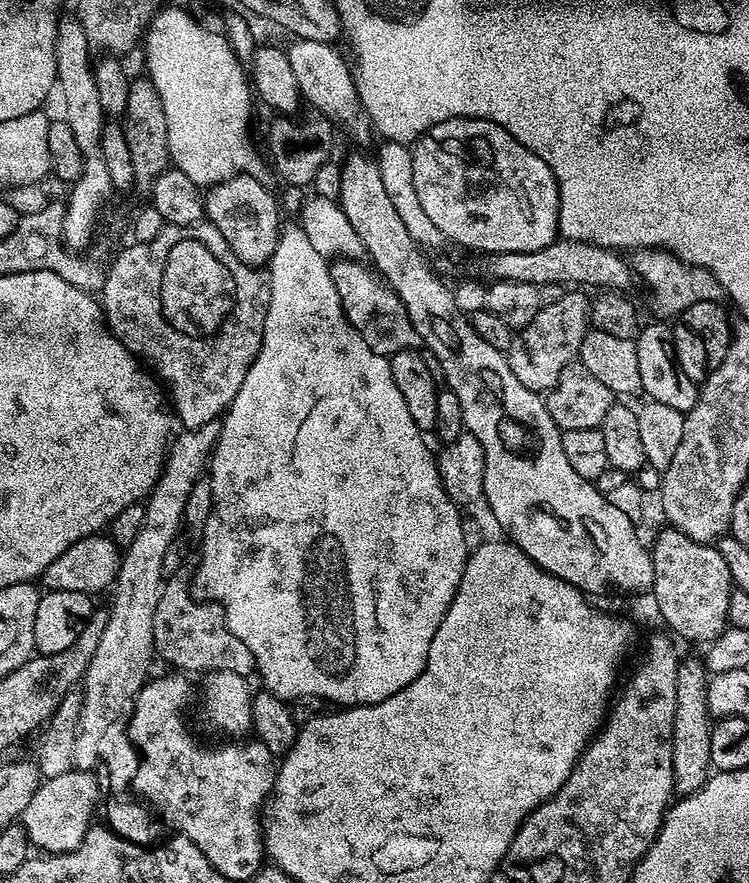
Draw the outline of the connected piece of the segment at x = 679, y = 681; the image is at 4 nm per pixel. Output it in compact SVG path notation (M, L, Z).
M684 656L676 675L676 709L674 710L674 792L677 797L693 796L713 775L710 758L710 734L714 723L708 710L708 681L710 673L707 663L696 656Z

